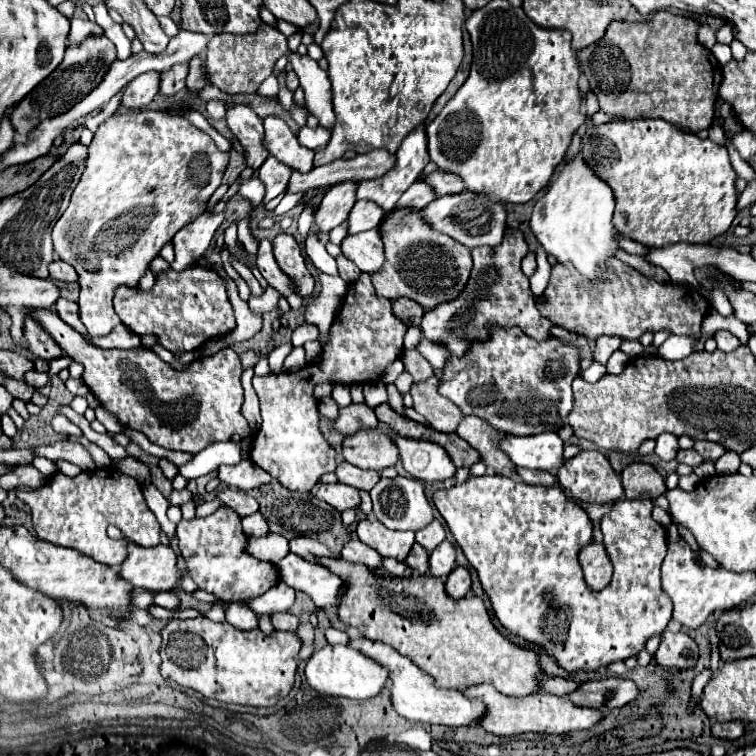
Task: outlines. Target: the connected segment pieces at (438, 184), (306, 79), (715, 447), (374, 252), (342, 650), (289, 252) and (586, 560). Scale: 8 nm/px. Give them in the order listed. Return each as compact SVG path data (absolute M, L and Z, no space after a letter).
M435 171L435 173L431 173L431 175L429 175L427 179L423 179L423 181L427 181L427 183L437 191L439 197L441 197L441 195L457 195L457 193L463 193L463 191L465 191L465 185L463 185L461 177L459 177L459 175L453 175L453 173Z
M291 53L289 61L299 77L309 113L313 113L319 119L319 125L333 129L335 113L331 107L331 81L327 71L323 71L317 65L317 61L309 57L299 57L297 53Z
M695 441L695 447L693 447L705 461L717 461L727 449L721 447L721 443L711 443L711 441Z
M377 229L363 231L357 235L347 235L341 241L341 253L353 261L359 271L373 273L379 271L383 265L383 243Z
M325 645L323 649L315 651L313 657L307 661L305 675L309 685L323 693L323 695L345 695L349 699L371 699L381 693L383 685L387 683L389 671L387 667L375 663L361 651L349 645Z
M279 233L273 241L273 253L275 253L279 267L293 279L299 295L301 297L311 295L315 281L313 281L311 271L307 269L303 257L301 257L299 243L295 241L295 237L289 233Z
M589 543L579 551L579 563L585 573L585 581L593 591L601 591L611 581L613 565L601 543Z

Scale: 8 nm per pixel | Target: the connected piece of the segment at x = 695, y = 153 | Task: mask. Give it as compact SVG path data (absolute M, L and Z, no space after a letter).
M625 119L589 127L583 135L581 153L585 163L613 189L613 225L617 233L641 245L663 247L679 241L709 245L711 239L723 235L731 227L737 215L737 173L729 163L727 149L711 139L699 139L691 133L683 133L663 119Z

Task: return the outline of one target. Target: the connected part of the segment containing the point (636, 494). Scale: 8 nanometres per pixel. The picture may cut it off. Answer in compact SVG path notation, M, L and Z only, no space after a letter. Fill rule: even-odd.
M635 461L621 471L621 481L627 499L655 499L665 493L665 479L645 461Z

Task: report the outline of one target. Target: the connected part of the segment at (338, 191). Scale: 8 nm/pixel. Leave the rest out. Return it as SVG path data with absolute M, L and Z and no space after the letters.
M343 181L333 185L323 197L321 207L317 209L315 215L317 229L331 231L333 227L341 225L349 217L349 211L357 201L355 193L357 193L357 181Z

